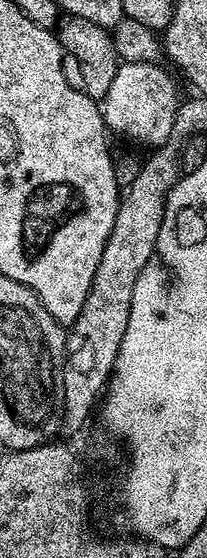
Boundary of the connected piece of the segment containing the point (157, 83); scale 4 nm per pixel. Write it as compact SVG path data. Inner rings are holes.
M120 63L102 103L106 127L145 144L161 144L175 132L179 96L158 63Z

